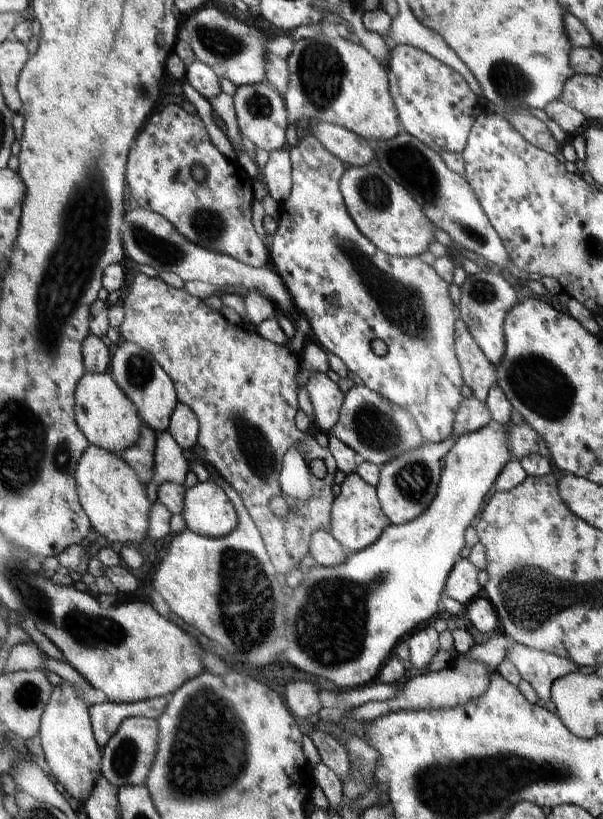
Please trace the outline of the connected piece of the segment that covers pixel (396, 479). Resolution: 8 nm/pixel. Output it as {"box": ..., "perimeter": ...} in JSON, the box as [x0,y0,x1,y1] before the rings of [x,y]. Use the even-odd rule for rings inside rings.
{"box":[375,435,458,525],"perimeter":[[[450,435],[441,443],[425,441],[422,446],[402,453],[379,466],[379,481],[375,486],[379,503],[392,525],[401,525],[420,516],[436,496],[442,469],[440,460],[452,450],[458,436]]]}

